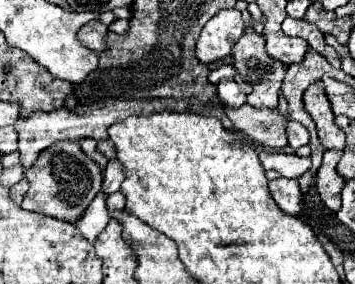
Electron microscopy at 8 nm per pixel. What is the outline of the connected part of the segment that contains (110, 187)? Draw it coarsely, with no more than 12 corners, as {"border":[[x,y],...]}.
{"border":[[111,159],[103,173],[101,191],[119,191],[125,175],[119,161]]}

